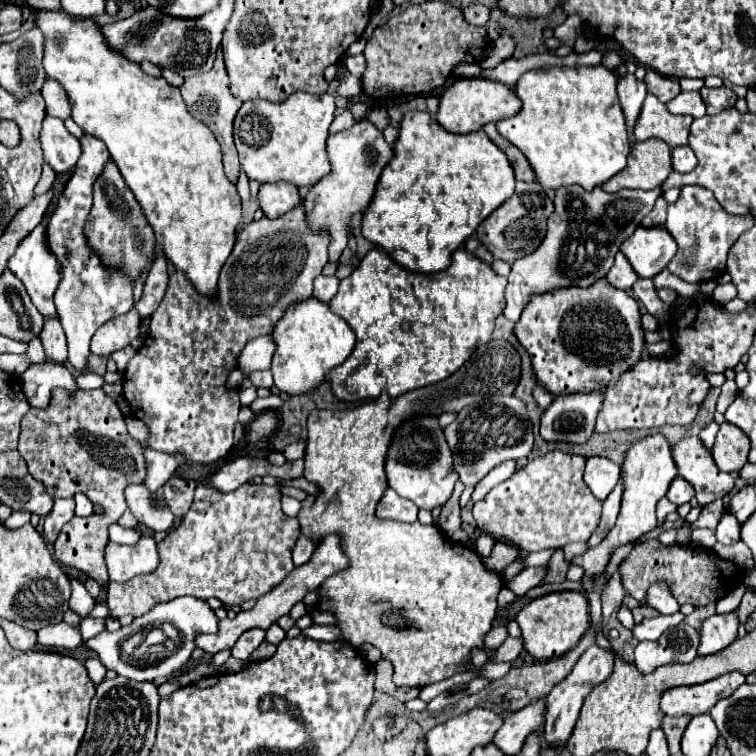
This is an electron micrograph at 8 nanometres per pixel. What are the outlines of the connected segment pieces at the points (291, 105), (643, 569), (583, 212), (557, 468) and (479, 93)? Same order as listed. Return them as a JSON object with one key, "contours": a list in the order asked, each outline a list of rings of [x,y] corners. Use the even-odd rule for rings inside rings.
{"contours":[[[[293,93],[281,103],[269,103],[263,99],[243,103],[233,121],[233,137],[239,151],[241,169],[249,179],[259,183],[287,181],[297,187],[315,185],[331,171],[325,141],[329,135],[329,125],[335,117],[333,111],[335,99],[329,93]]],[[[643,541],[635,545],[625,561],[619,565],[623,589],[629,597],[635,597],[641,605],[647,603],[647,591],[655,583],[667,583],[671,595],[679,605],[709,605],[725,597],[735,585],[743,581],[745,571],[731,571],[731,561],[721,559],[717,553],[695,545],[663,545],[657,541]]],[[[579,185],[557,189],[555,211],[549,217],[549,227],[543,243],[537,251],[521,257],[513,263],[509,273],[509,285],[505,289],[507,307],[503,315],[509,321],[519,321],[523,307],[533,293],[545,293],[559,287],[589,287],[597,279],[605,277],[613,265],[613,257],[619,245],[637,229],[641,219],[649,215],[655,201],[663,195],[663,187],[657,189],[621,189],[617,193],[605,193],[601,187],[587,191]]],[[[561,451],[535,457],[473,505],[477,527],[493,537],[513,541],[523,553],[587,541],[599,523],[601,501],[589,493],[581,467],[585,467],[585,457]]],[[[457,79],[439,99],[437,121],[449,133],[473,133],[479,131],[485,123],[497,123],[501,119],[513,117],[521,109],[521,101],[515,93],[491,79]]]]}

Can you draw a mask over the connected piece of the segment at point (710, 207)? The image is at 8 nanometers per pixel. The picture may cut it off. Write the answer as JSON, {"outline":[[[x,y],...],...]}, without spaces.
{"outline":[[[699,185],[681,187],[679,199],[673,205],[669,205],[669,211],[667,211],[665,229],[679,245],[679,251],[667,269],[689,283],[701,283],[713,277],[719,279],[725,273],[729,247],[739,239],[741,233],[749,231],[754,223],[755,217],[752,215],[737,216],[725,213],[725,209],[717,205],[717,199],[713,197],[713,193],[705,187],[699,187]]]}

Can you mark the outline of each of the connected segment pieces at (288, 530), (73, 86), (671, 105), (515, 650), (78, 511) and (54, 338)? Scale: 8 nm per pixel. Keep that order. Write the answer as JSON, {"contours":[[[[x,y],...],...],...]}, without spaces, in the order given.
{"contours":[[[[245,483],[233,493],[219,493],[213,487],[197,485],[195,489],[195,501],[189,509],[189,513],[183,517],[181,525],[167,533],[163,541],[157,543],[159,551],[159,567],[149,573],[135,577],[127,583],[109,583],[107,589],[107,605],[109,615],[119,619],[123,615],[139,617],[147,613],[151,607],[171,601],[181,595],[191,595],[197,599],[219,599],[225,607],[241,605],[249,599],[259,599],[265,593],[269,593],[273,587],[277,587],[291,571],[291,549],[299,537],[299,521],[295,517],[289,517],[281,509],[281,493],[277,487],[257,485],[257,483]]],[[[41,11],[37,27],[45,33],[45,73],[57,79],[67,91],[73,107],[71,117],[85,133],[107,145],[109,155],[141,205],[165,259],[171,261],[177,271],[185,273],[201,295],[215,297],[221,265],[235,245],[237,225],[241,221],[241,199],[235,185],[225,177],[221,151],[211,129],[187,111],[177,87],[169,85],[165,79],[149,77],[139,65],[113,53],[93,21],[73,21],[65,11]]],[[[699,91],[679,93],[673,101],[667,103],[667,109],[675,115],[691,115],[691,117],[703,117],[705,115],[705,103],[703,103]]],[[[509,637],[495,653],[493,653],[493,657],[495,657],[495,661],[515,661],[519,655],[521,655],[521,651],[523,651],[523,645],[521,645],[521,639],[513,639],[513,637]]],[[[77,493],[75,495],[75,515],[79,517],[91,517],[95,511],[93,511],[93,503],[83,495],[83,493]]],[[[47,317],[43,323],[41,333],[37,335],[45,347],[47,361],[67,361],[67,347],[65,347],[65,333],[61,329],[61,321],[57,317]]]]}

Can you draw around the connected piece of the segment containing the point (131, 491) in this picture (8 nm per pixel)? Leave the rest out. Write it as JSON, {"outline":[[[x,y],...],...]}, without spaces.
{"outline":[[[129,485],[125,489],[125,501],[137,521],[153,531],[167,531],[175,521],[169,507],[157,503],[157,495],[147,491],[145,485]]]}

